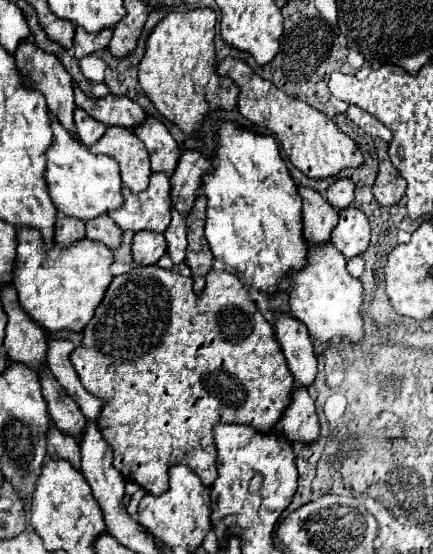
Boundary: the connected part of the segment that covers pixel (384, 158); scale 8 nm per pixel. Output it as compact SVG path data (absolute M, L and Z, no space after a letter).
M376 138L374 144L376 144L378 160L380 160L380 170L378 170L378 178L372 192L382 206L394 206L402 200L406 192L406 180L398 174L398 170L392 166L388 158L388 142Z

